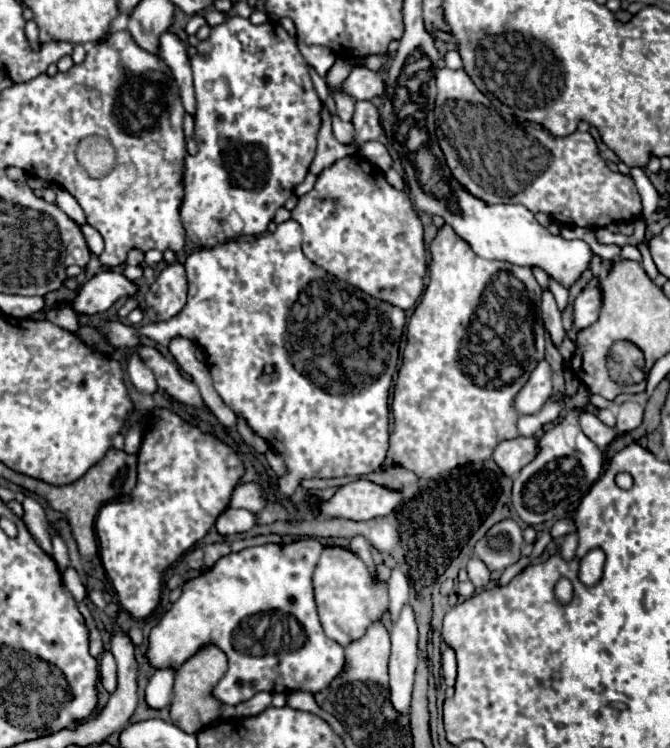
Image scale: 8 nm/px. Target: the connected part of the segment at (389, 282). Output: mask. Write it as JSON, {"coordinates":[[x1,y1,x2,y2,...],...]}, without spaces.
{"coordinates":[[345,156,325,168,311,192,299,198,291,218,303,228,303,252,305,256,327,270,331,276,379,298,401,310,413,308,417,298,423,294,423,276,427,272,427,256,423,242,423,224,413,210,409,196,387,184,383,172,371,166,361,156]]}

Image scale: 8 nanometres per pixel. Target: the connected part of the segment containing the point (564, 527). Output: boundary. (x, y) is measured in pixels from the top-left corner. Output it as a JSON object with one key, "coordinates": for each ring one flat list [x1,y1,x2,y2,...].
{"coordinates":[[563,518,563,520,557,520,551,528,551,534,553,538,559,538,559,536,567,536,567,534,573,534,577,528,575,528,575,522,573,518]]}

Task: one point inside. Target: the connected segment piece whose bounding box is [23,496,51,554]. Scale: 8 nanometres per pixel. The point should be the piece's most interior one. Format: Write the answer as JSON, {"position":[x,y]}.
{"position":[34,518]}

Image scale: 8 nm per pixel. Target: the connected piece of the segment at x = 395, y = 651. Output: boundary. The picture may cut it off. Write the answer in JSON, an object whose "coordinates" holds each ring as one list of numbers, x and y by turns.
{"coordinates":[[405,604,399,618,391,626,391,660,389,684,391,702,397,712,407,712,411,704,413,676,417,666,417,622,411,604]]}

